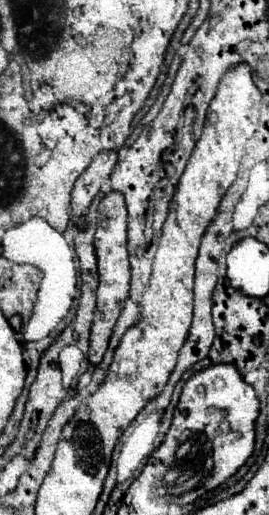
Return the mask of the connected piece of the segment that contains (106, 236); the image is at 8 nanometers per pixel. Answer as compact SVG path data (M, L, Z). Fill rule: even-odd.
M110 192L100 202L98 212L100 212L102 224L98 224L94 246L96 246L96 256L98 256L100 286L98 286L98 304L96 304L96 312L94 312L94 324L92 324L92 334L90 334L90 352L88 352L88 360L92 366L98 366L102 362L106 348L108 348L108 342L110 342L110 336L112 336L112 330L116 326L116 320L124 308L124 302L126 302L128 290L130 290L130 262L128 262L128 250L126 250L126 204L124 204L124 196L120 192Z

